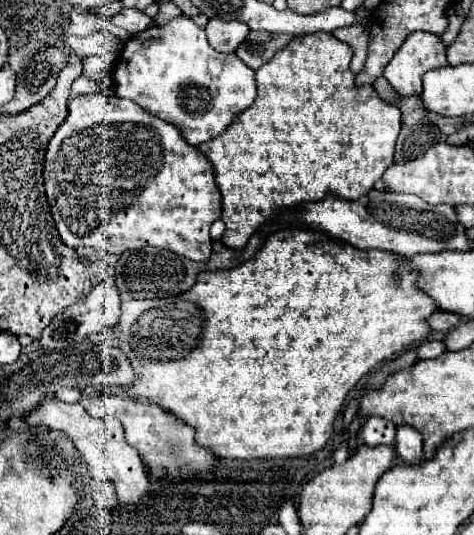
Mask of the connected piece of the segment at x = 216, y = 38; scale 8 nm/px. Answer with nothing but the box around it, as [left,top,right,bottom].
[204,20,250,54]

